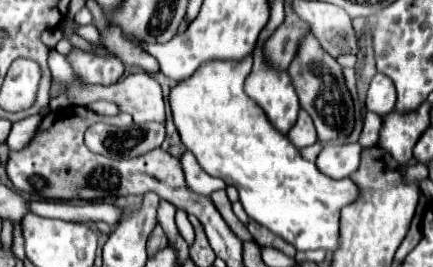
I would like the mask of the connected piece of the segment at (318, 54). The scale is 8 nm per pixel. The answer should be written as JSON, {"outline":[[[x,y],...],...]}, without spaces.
{"outline":[[[308,35],[298,49],[296,59],[290,63],[288,67],[294,89],[298,93],[300,99],[300,107],[312,117],[314,127],[318,131],[318,139],[322,143],[326,141],[334,141],[334,139],[344,139],[354,131],[354,123],[356,123],[356,107],[352,101],[352,95],[346,87],[344,75],[342,75],[342,67],[340,63],[326,55],[326,51],[320,47],[320,43]]]}

